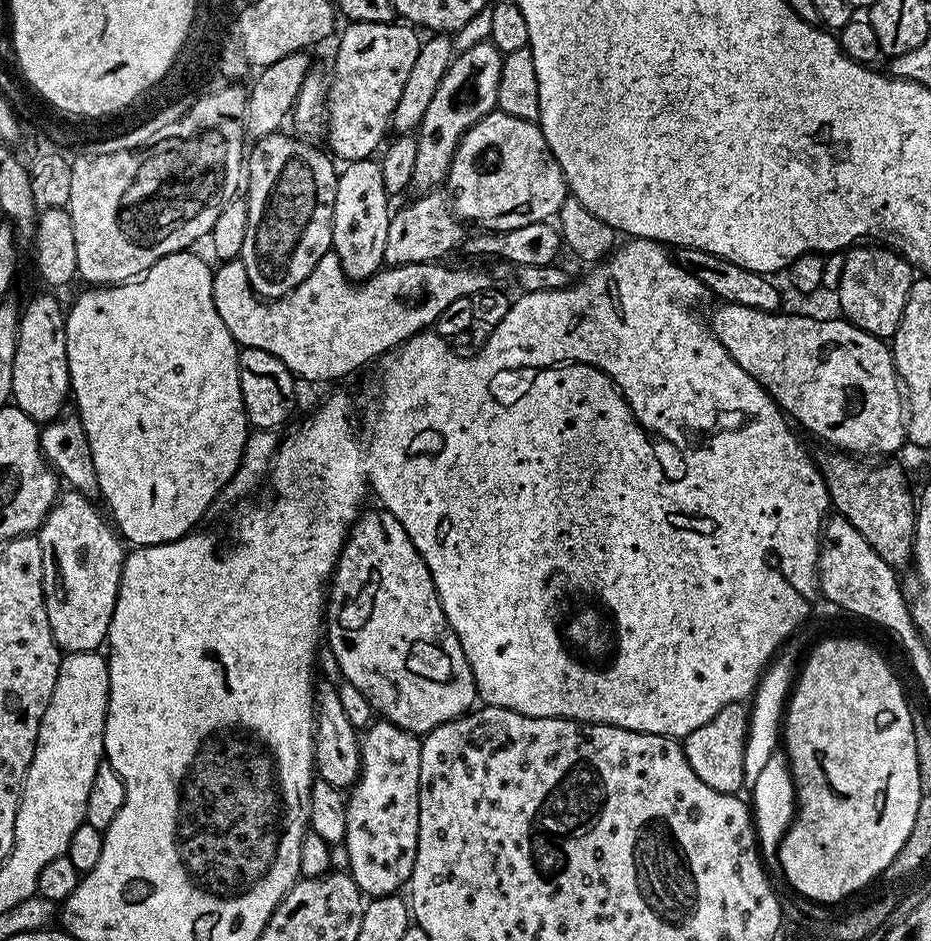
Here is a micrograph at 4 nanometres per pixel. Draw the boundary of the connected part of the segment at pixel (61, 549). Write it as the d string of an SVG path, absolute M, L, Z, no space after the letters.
M68 490L65 493L53 504L38 529L46 614L61 653L94 652L108 638L120 581L124 576L126 548L105 513L100 513L93 501L80 492Z

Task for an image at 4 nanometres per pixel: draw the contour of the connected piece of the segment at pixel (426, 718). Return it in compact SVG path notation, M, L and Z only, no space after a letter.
M379 507L376 508L370 509L369 512L361 511L357 515L356 523L349 527L348 539L344 541L344 548L336 557L336 567L330 577L330 591L326 596L326 644L328 640L328 648L332 651L332 656L336 659L341 674L344 675L343 679L349 684L358 686L358 690L362 690L364 697L371 702L373 709L383 719L406 729L407 732L427 734L433 732L438 726L465 715L477 703L478 693L474 674L470 670L470 662L466 662L466 654L458 642L458 634L454 634L454 630L442 610L442 602L438 598L434 578L430 574L422 554L418 554L414 542L410 542L410 534L406 534L406 530L402 530L402 522L398 522L398 518L394 518L394 514L385 512Z

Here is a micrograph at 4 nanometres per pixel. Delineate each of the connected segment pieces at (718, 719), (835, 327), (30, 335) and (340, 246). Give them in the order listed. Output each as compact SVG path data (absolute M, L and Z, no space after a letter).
M743 703L731 704L718 710L706 726L698 726L698 730L683 737L682 747L690 770L694 770L710 790L736 794L744 788L744 744L748 740L749 723L749 709Z
M727 302L721 303L719 307L720 309L712 316L712 324L710 323L710 331L715 336L716 341L728 351L730 358L734 358L734 362L738 362L738 366L742 366L742 370L746 370L746 374L750 374L750 378L757 380L768 391L769 396L776 401L776 405L778 405L781 412L787 414L793 421L796 419L806 431L813 432L822 443L828 444L824 446L849 454L896 452L900 447L905 447L906 400L902 395L902 385L896 375L896 363L892 360L891 347L881 337L872 336L869 332L864 332L858 326L848 323L843 318L837 318L837 320L815 320L812 316L787 316L784 310L763 312L762 310L754 310L750 306Z
M58 299L40 300L32 308L22 308L19 313L20 327L16 329L16 349L14 350L14 374L12 375L12 400L15 407L25 412L37 425L43 426L60 419L65 411L64 403L70 400L68 383L68 359L66 358L66 312Z
M375 159L353 160L343 165L342 171L336 178L336 201L332 215L332 247L331 251L338 254L338 262L342 266L345 276L353 282L368 281L381 271L386 249L387 226L390 217L388 200L390 194L385 191L382 182L380 165Z

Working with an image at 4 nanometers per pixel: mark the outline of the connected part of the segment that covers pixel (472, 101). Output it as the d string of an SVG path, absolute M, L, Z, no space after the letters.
M491 42L470 46L470 50L459 53L453 59L442 82L438 82L438 90L434 90L434 98L430 98L430 106L426 106L426 114L415 133L416 153L410 185L413 193L430 193L445 183L452 155L456 153L464 131L473 128L483 116L496 108L501 70L502 54Z

